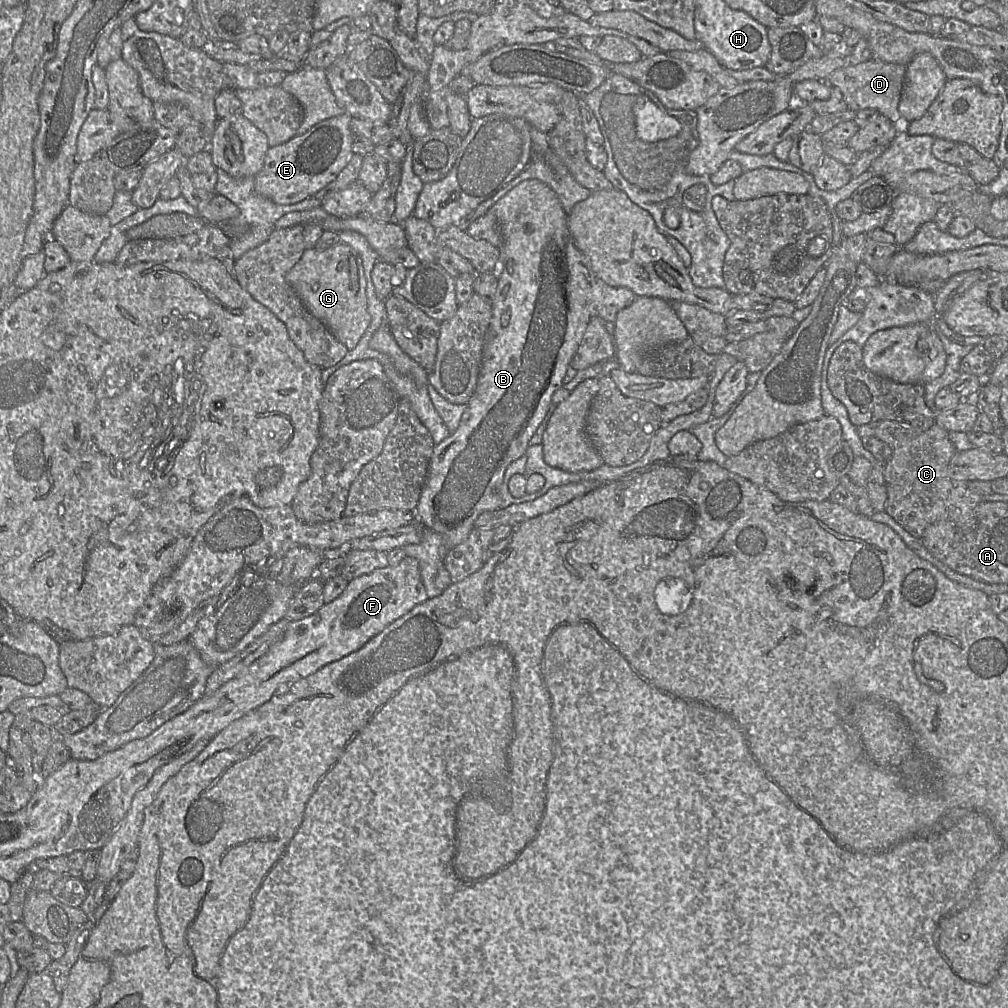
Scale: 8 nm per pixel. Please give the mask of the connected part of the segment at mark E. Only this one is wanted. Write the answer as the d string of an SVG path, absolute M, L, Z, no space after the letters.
M343 113L319 122L306 133L296 135L285 143L269 147L262 169L254 176L256 193L276 204L295 204L332 182L353 155L352 118L350 114Z

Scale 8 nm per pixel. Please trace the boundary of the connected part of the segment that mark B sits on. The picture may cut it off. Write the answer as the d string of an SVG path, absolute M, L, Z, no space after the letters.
M537 179L524 180L499 199L488 211L495 214L500 224L503 238L501 246L502 261L499 263L498 268L498 286L491 302L492 317L484 343L478 382L474 394L467 403L466 410L457 430L434 447L428 475L415 510L415 521L423 529L429 529L442 535L448 550L451 550L467 539L470 532L474 529L475 521L482 513L500 509L502 500L501 486L504 482L505 472L512 462L526 455L531 438L553 403L552 396L554 392L564 386L563 379L569 363L578 349L591 317L595 316L594 290L597 277L588 256L575 246L567 226L567 213L557 194L547 184Z

